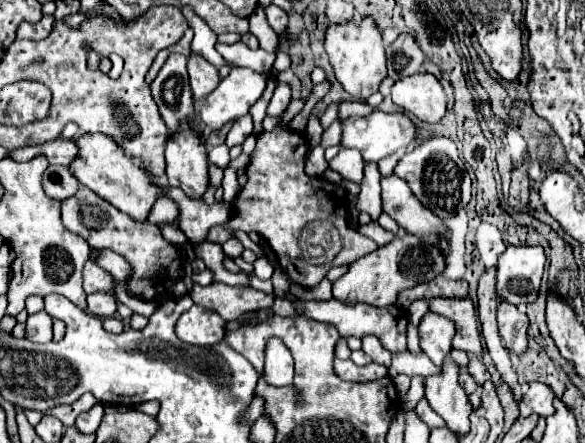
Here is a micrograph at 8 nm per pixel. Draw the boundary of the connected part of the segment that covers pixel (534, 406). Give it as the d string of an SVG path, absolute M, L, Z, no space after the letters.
M530 382L526 394L520 400L520 416L530 416L530 414L550 416L554 412L552 398L554 392L550 390L550 386L542 382Z

